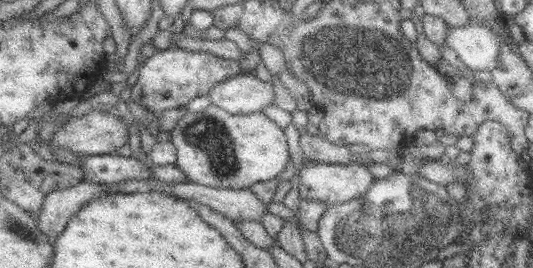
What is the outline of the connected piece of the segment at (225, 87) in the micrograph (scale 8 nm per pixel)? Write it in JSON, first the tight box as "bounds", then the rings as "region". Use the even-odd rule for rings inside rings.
{"bounds":[208,74,273,114],"region":[[[254,74],[237,75],[219,82],[208,93],[211,105],[229,114],[251,114],[273,105],[272,84],[259,81]]]}

